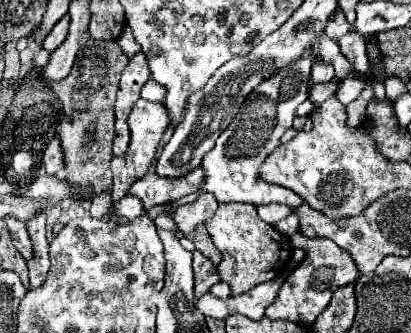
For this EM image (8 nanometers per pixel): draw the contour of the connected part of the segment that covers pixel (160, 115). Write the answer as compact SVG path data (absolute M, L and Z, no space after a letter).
M140 98L129 115L129 128L131 132L130 147L122 157L112 159L112 199L118 201L120 197L126 195L128 187L144 177L148 173L148 167L152 165L158 145L168 129L168 113L164 113L164 103L150 103L150 101Z

